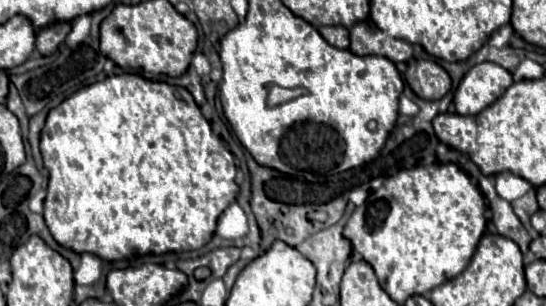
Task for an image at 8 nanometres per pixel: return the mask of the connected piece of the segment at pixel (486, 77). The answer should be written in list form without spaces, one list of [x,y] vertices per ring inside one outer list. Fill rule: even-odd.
[[[484,61],[474,65],[460,81],[454,93],[454,105],[458,115],[478,115],[482,109],[492,105],[508,87],[512,75],[496,63]]]

